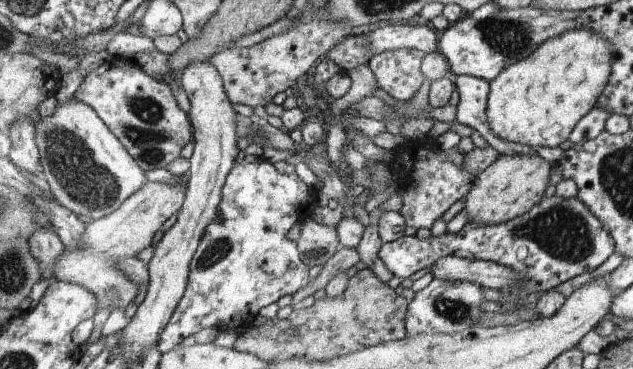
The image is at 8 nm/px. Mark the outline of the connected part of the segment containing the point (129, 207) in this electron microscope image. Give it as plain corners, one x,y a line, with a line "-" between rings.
189,174
171,177
171,181
147,182
141,189
131,195
117,211
102,216
86,226
82,235
83,246
73,252
69,249
61,255
61,259
54,265
53,276
59,281
81,283
89,291
97,295
97,303
101,311
115,311
125,309
136,299
138,285
123,277
117,259
131,259
137,257
143,249
153,245
155,233
167,223
169,217
178,215
187,193

